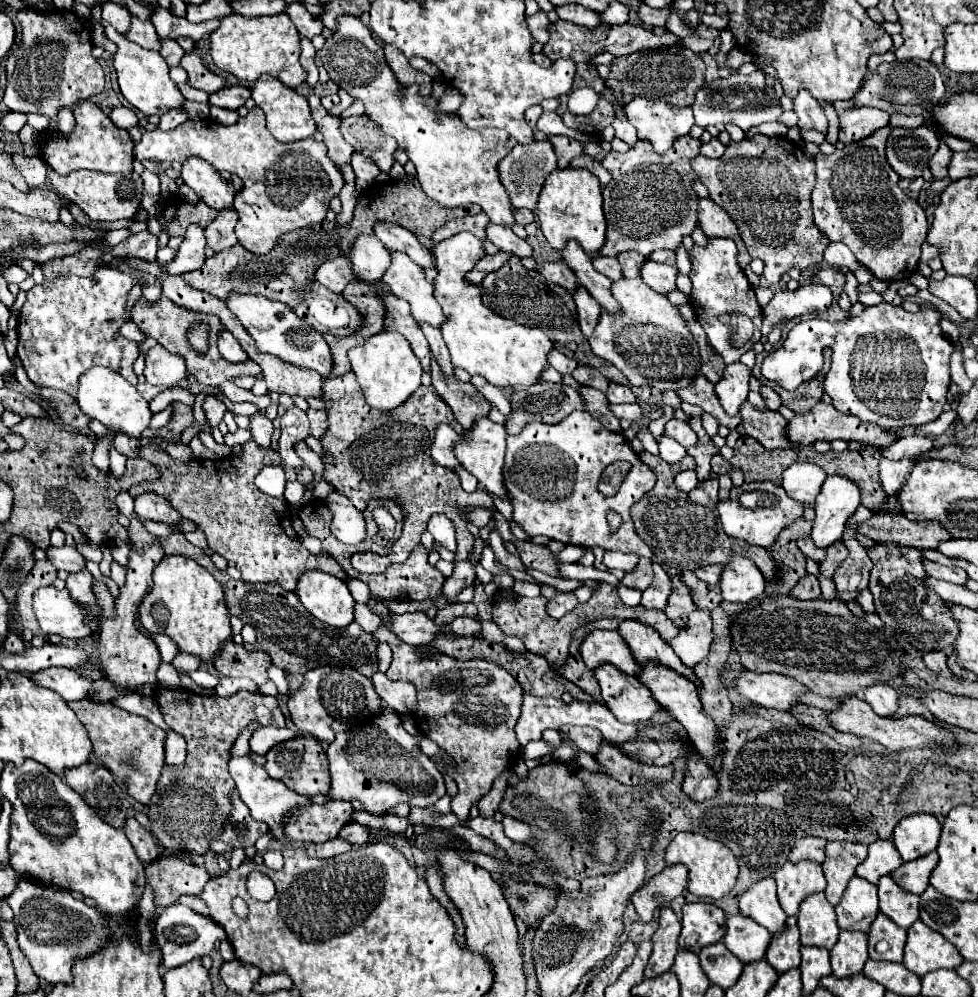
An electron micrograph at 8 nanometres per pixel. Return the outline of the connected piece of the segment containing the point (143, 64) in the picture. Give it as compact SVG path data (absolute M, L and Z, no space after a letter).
M101 19L101 25L104 28L105 34L117 44L117 54L113 58L113 66L115 66L115 72L117 72L117 80L119 80L119 88L121 88L121 94L127 98L127 102L131 106L135 106L141 114L145 116L151 116L151 114L157 114L157 116L163 116L165 112L169 112L171 108L175 110L183 110L183 104L185 104L185 96L181 94L181 90L177 88L177 84L171 80L169 76L169 66L167 62L163 60L163 56L159 52L151 52L151 50L145 50L141 46L137 46L135 42L129 42L129 40L123 40L121 34L117 34L113 30L113 26L109 22Z

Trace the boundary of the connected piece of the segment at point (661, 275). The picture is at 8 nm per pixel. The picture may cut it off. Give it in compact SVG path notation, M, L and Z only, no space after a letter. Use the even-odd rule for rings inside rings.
M649 260L647 266L643 266L641 278L643 278L643 282L649 284L655 292L667 296L669 292L675 292L675 290L677 290L677 284L675 284L677 274L679 274L677 266L663 266L663 264L657 264L657 262Z

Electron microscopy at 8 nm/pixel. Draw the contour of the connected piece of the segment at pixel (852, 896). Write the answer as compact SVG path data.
M851 878L841 902L835 906L837 926L841 930L867 932L877 916L877 886L863 878Z

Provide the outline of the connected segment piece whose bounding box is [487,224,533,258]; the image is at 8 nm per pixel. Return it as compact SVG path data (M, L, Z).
M489 224L487 226L487 240L491 240L495 246L499 246L499 250L503 252L509 252L513 256L519 256L519 258L531 258L533 256L533 248L517 238L511 228L507 226L497 226L497 224Z

